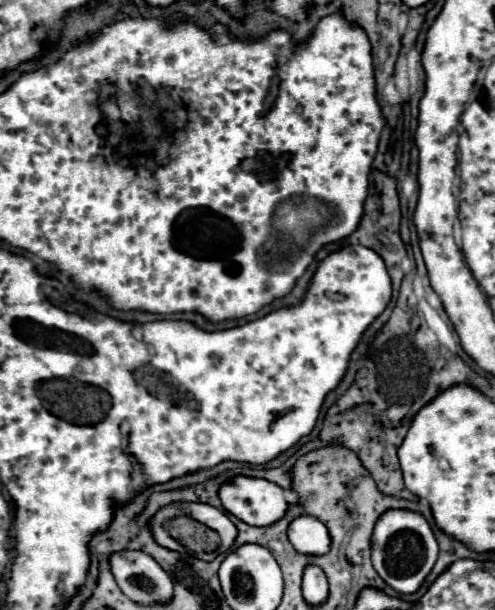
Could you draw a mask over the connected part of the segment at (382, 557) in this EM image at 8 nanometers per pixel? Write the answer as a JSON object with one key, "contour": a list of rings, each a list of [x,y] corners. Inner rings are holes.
{"contour":[[[390,509],[380,515],[372,533],[372,565],[392,589],[398,593],[414,593],[432,571],[436,557],[438,543],[422,513]]]}

